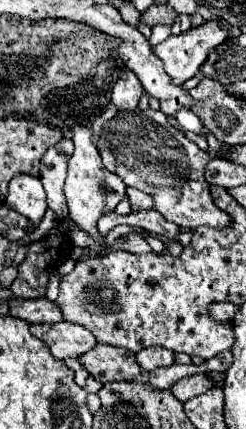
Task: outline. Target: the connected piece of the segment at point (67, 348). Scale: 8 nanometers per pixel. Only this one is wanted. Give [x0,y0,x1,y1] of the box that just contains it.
[30,321,98,359]

